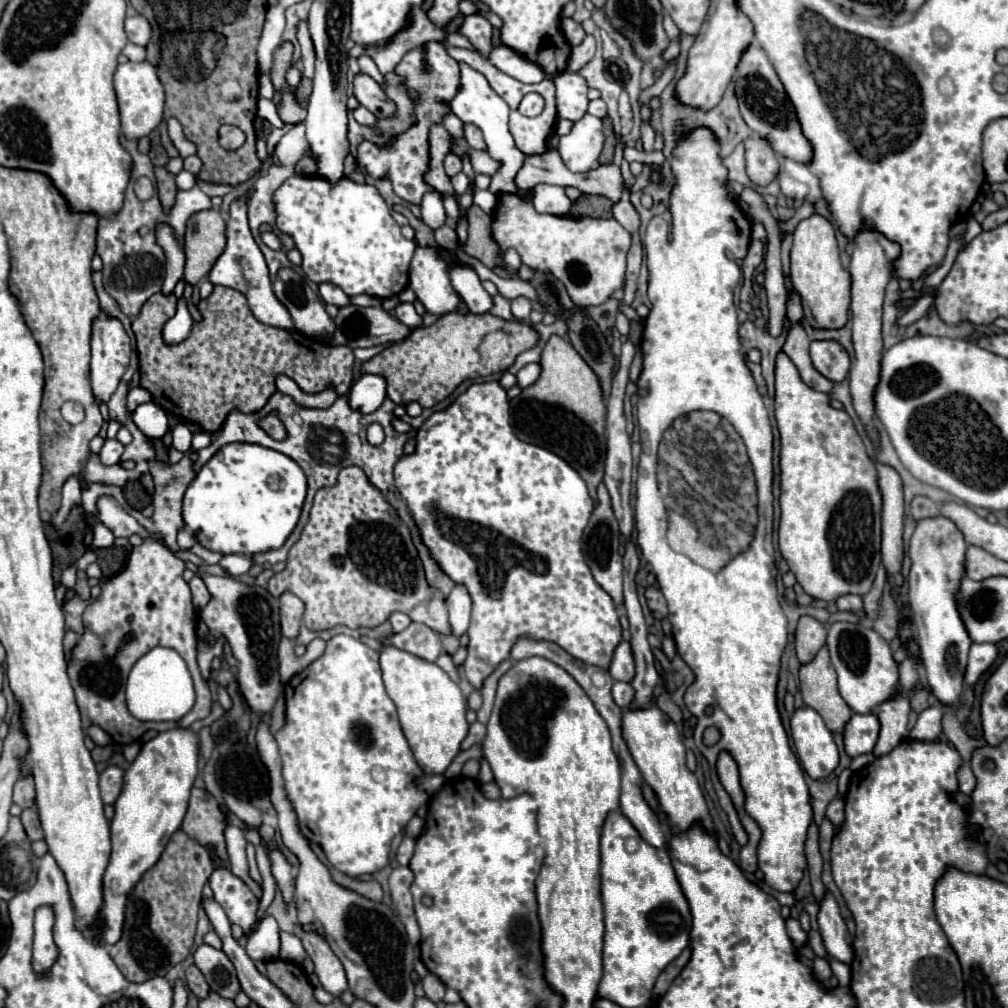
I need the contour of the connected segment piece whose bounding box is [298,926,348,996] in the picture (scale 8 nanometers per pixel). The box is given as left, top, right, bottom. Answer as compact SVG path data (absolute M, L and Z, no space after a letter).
M298 926L298 938L302 940L306 954L314 962L314 972L320 978L322 988L334 996L340 996L348 988L348 982L344 968L326 938L316 930L302 930L302 926Z

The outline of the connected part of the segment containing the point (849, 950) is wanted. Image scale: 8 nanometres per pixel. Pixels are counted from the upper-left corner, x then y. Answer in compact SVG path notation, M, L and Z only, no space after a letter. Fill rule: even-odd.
M826 892L824 902L820 904L818 912L818 924L820 924L820 934L824 948L830 958L852 964L854 960L854 948L852 948L852 936L840 916L838 904L830 892Z

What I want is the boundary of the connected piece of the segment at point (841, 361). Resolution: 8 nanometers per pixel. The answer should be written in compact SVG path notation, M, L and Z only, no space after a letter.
M832 340L812 342L810 344L810 356L812 356L814 368L822 376L832 380L834 384L840 384L848 376L850 358L838 342L832 342Z

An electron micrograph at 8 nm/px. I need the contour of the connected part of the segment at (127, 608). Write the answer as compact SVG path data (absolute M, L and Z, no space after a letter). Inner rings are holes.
M102 496L98 500L98 512L102 524L108 526L112 532L116 530L116 536L130 536L130 532L136 532L144 538L144 544L132 550L126 568L120 574L108 578L102 584L100 598L86 608L82 618L84 636L72 650L72 660L68 662L68 676L76 694L76 704L82 714L82 726L88 728L92 724L98 724L104 732L110 734L110 738L116 744L124 746L142 738L146 730L156 730L156 732L164 730L160 728L162 726L160 722L140 722L132 718L124 700L124 686L130 668L140 656L144 656L154 646L174 648L186 660L194 680L196 704L174 726L188 728L192 722L206 718L210 714L212 700L208 684L202 680L196 664L198 610L192 604L192 592L182 578L182 572L186 568L184 560L180 560L164 544L152 540L150 534L130 514L126 514L112 496Z

